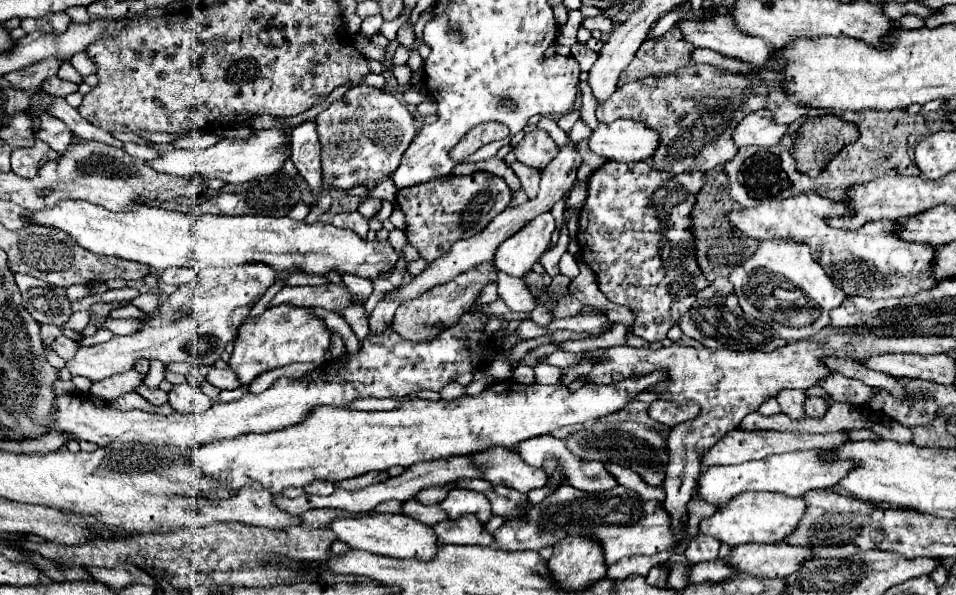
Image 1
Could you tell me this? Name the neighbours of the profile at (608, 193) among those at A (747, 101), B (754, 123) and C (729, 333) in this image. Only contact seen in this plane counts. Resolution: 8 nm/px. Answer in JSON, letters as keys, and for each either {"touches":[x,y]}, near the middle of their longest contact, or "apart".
{"A":{"touches":[670,171]},"B":"apart","C":{"touches":[687,311]}}

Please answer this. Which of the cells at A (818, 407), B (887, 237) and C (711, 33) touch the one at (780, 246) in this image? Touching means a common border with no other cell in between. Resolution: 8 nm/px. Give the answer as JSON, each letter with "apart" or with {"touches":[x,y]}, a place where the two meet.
{"A":"apart","B":{"touches":[813,257]},"C":"apart"}

